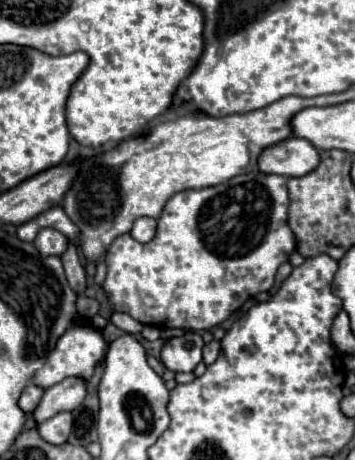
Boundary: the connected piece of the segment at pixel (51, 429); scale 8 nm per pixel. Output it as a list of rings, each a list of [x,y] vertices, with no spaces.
[[[60,412],[48,422],[42,422],[38,432],[40,436],[50,442],[50,444],[64,444],[68,440],[68,434],[72,430],[72,414],[70,412]]]

